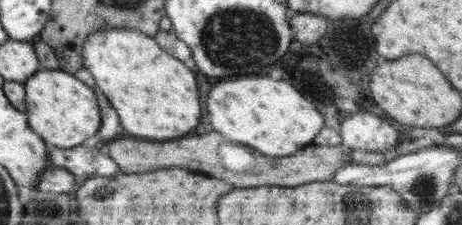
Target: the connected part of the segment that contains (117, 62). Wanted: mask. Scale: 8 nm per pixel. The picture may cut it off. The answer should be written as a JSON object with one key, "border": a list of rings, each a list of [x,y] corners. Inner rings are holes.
{"border":[[[108,28],[89,34],[81,49],[84,67],[91,72],[96,86],[111,101],[113,109],[119,113],[121,125],[129,135],[147,137],[161,142],[161,139],[175,139],[187,135],[199,125],[201,103],[197,93],[197,81],[191,66],[184,64],[174,55],[157,45],[154,38],[139,30]]]}

